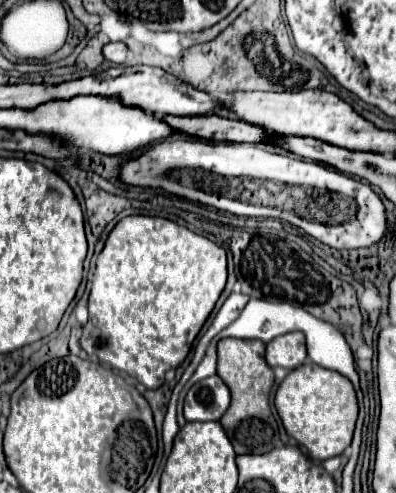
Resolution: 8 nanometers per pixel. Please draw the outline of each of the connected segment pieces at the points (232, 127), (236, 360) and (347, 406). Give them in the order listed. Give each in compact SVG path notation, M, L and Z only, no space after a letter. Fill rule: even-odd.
M163 116L163 122L175 128L179 134L197 136L205 140L229 140L229 142L265 142L269 132L249 126L241 120L221 116Z
M223 338L217 344L217 374L225 380L231 390L231 408L223 416L221 426L225 428L237 454L265 454L275 446L281 446L279 426L269 408L269 392L275 380L271 366L265 362L265 342L261 340L239 340Z
M305 362L287 374L277 388L275 408L287 434L301 442L309 450L311 458L318 462L343 454L343 450L351 444L359 414L357 396L349 378L313 362Z

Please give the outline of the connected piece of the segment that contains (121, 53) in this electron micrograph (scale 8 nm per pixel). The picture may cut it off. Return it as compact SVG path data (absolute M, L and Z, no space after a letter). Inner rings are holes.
M111 42L103 48L103 54L109 62L115 62L115 64L123 64L125 58L127 58L127 46L123 42Z

